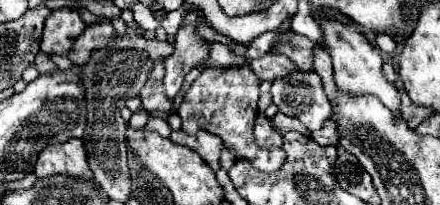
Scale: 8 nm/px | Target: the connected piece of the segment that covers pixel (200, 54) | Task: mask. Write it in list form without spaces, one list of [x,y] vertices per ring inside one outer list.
[[[200,19],[192,25],[186,25],[186,27],[178,29],[176,41],[174,41],[174,53],[166,59],[166,77],[164,77],[162,83],[164,83],[166,95],[172,101],[182,87],[184,75],[208,57],[210,43],[206,39],[194,35],[194,29],[196,29],[198,23],[200,23]]]

